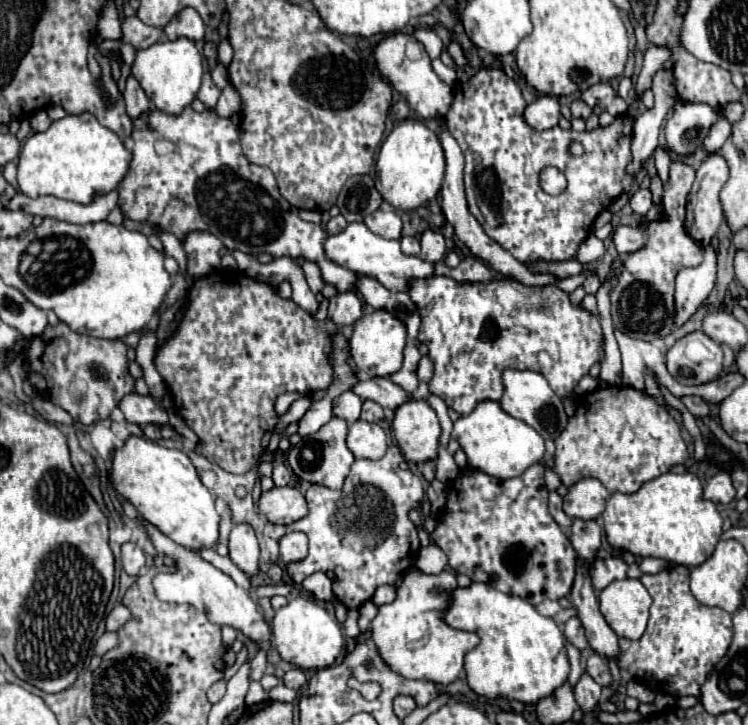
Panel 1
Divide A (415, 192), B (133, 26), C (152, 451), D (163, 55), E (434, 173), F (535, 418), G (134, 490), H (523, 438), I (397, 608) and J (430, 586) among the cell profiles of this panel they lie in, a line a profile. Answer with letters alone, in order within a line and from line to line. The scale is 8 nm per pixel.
A E
B
C G
D
F
H
I J

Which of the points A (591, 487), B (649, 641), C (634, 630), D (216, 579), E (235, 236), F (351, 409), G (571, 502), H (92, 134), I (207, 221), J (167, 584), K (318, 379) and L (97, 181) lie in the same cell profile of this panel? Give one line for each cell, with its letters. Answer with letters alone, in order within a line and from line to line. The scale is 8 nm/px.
A G
B
C
D J
E I
F
H L
K

